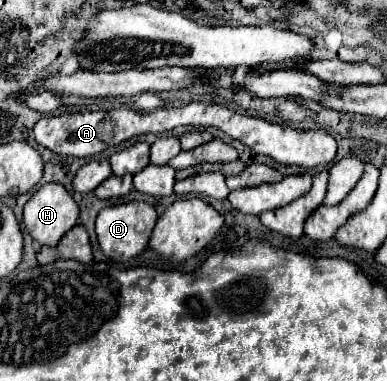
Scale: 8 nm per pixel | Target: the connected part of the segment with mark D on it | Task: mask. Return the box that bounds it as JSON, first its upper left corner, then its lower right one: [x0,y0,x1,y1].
[96,201,158,261]

